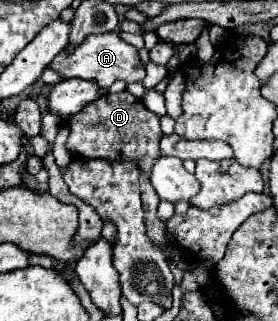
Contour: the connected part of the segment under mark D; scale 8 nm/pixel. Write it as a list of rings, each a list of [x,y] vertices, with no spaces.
[[[119,92],[119,94],[103,94],[101,98],[93,100],[93,104],[87,104],[77,116],[71,120],[71,134],[67,138],[67,148],[77,150],[83,158],[101,158],[109,162],[137,162],[141,170],[141,180],[139,180],[139,190],[141,190],[141,200],[143,200],[143,210],[145,210],[145,226],[147,226],[147,236],[151,242],[165,252],[167,262],[171,264],[171,272],[175,276],[175,284],[181,284],[183,280],[183,270],[177,268],[171,260],[171,252],[167,250],[165,244],[165,224],[157,216],[157,206],[159,206],[159,196],[155,188],[149,184],[149,172],[153,166],[153,160],[159,156],[159,140],[163,132],[159,128],[159,116],[149,112],[139,98],[133,94]]]

